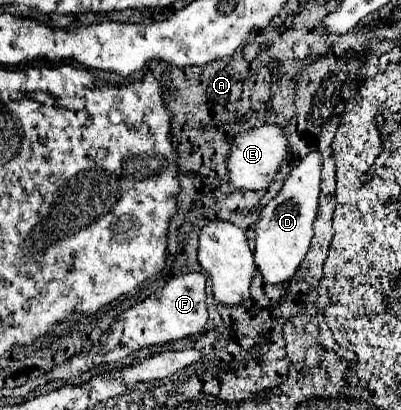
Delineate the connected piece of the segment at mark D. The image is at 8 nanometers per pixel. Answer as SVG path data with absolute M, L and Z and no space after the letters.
M309 153L287 175L281 191L259 211L255 223L255 263L265 283L281 283L289 279L305 259L311 237L313 219L317 215L317 199L321 191L321 155Z

